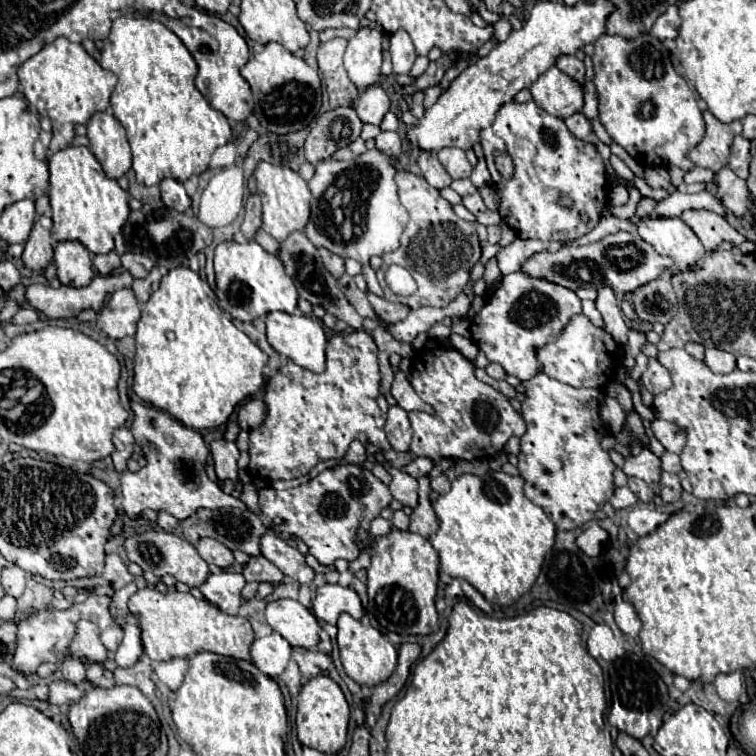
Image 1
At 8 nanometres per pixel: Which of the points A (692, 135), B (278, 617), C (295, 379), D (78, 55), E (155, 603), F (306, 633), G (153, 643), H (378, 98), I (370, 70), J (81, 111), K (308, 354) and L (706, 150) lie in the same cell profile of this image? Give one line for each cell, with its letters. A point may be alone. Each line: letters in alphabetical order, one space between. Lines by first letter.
A
B F
C
D J
E G
H
I
K
L

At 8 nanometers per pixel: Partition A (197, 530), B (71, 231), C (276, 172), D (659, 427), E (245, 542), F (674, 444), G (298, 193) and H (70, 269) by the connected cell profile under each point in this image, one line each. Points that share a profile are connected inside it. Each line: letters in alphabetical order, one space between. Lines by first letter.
A E
B
C G
D F
H

